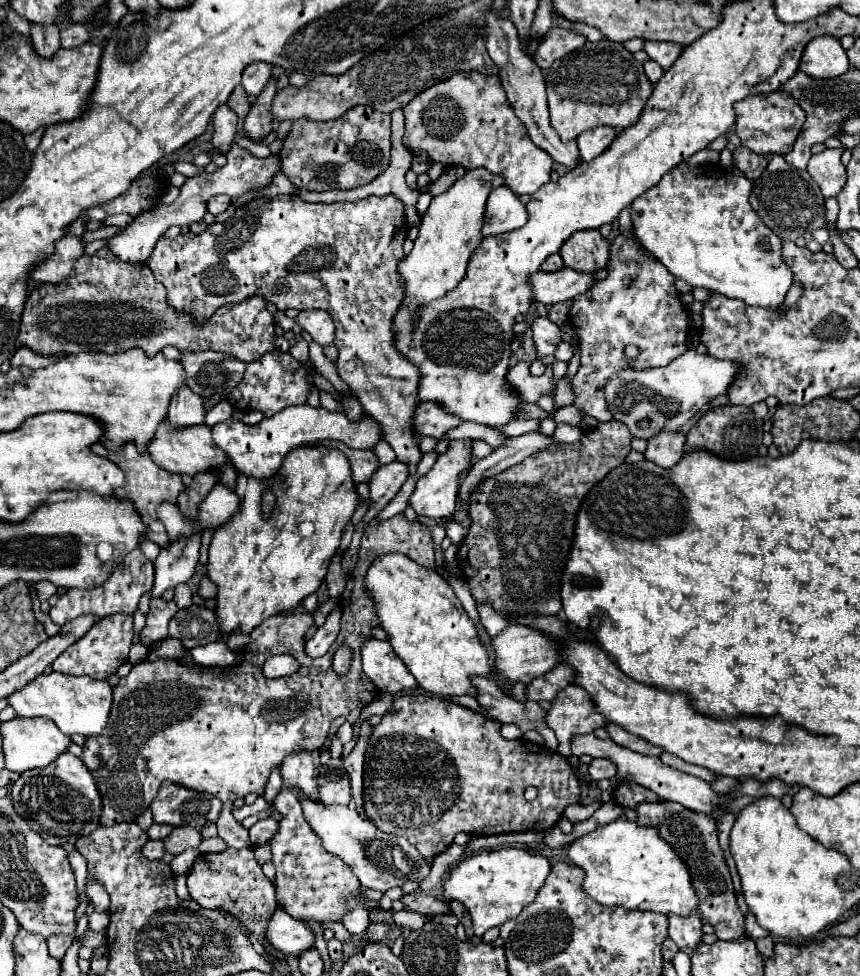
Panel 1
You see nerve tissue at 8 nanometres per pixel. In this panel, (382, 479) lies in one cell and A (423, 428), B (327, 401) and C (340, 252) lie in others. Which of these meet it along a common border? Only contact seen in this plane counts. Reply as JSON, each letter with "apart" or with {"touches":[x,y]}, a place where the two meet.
{"A":"apart","B":"apart","C":{"touches":[402,461]}}

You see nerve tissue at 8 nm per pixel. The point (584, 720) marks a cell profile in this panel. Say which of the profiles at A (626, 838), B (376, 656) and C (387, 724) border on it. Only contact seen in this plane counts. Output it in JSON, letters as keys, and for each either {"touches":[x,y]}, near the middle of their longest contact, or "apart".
{"A":"apart","B":"apart","C":{"touches":[562,753]}}

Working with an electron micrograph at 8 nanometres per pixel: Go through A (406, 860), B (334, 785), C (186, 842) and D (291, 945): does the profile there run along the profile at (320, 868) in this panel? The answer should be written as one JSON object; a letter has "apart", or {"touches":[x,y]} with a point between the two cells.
{"A":{"touches":[321,838]},"B":{"touches":[318,785]},"C":"apart","D":{"touches":[289,914]}}

